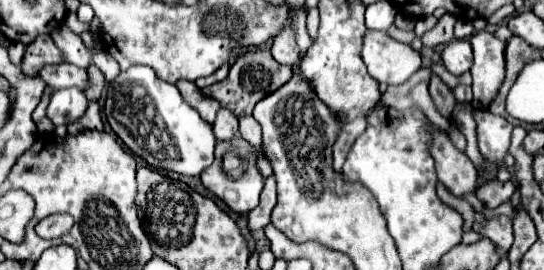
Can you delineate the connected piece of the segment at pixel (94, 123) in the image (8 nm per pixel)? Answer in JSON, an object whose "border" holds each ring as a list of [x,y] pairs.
{"border":[[[90,102],[86,112],[82,114],[82,118],[68,124],[70,134],[78,134],[78,132],[84,132],[84,130],[102,130],[102,128],[104,128],[104,124],[102,124],[102,118],[100,118],[98,102]]]}

